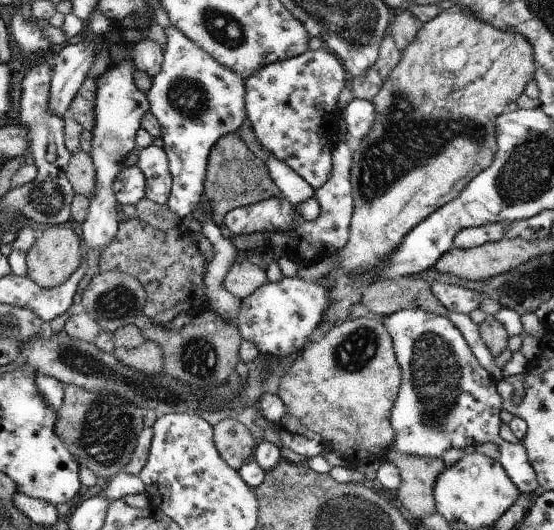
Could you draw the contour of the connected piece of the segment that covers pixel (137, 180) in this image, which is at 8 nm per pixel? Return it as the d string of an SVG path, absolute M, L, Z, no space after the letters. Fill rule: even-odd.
M135 164L123 169L114 182L114 192L119 204L136 205L147 197L147 178Z

